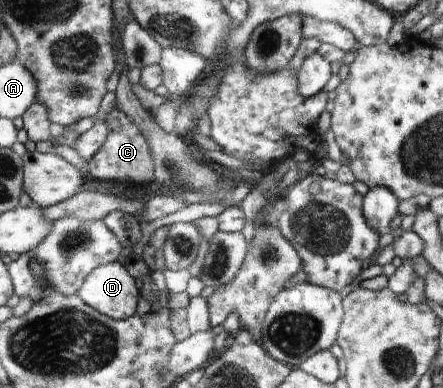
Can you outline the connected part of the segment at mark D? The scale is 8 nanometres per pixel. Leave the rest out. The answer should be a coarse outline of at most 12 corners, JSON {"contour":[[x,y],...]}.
{"contour":[[117,261],[92,271],[79,296],[114,320],[139,303],[133,275]]}

